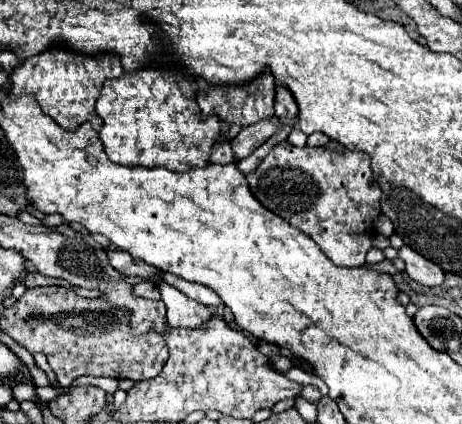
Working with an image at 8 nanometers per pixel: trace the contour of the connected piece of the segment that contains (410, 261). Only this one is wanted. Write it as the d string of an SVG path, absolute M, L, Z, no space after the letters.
M401 246L399 258L405 262L405 272L409 274L411 280L425 284L425 286L439 286L443 282L443 270L431 260L419 256L415 250Z

